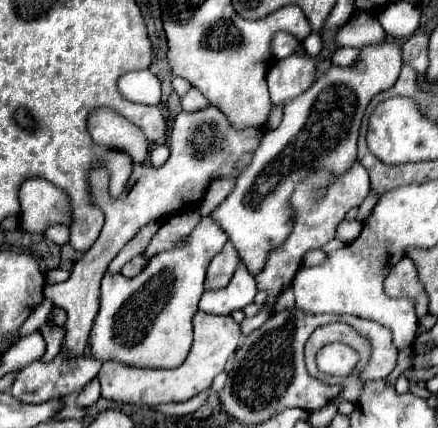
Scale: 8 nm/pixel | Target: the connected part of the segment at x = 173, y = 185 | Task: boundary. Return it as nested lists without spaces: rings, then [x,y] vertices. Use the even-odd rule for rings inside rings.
[[[207,106],[197,112],[179,112],[171,134],[169,134],[169,150],[171,156],[161,168],[143,166],[133,162],[131,178],[127,180],[125,190],[117,200],[111,200],[105,212],[105,224],[97,242],[83,254],[83,258],[73,266],[71,276],[67,282],[61,284],[47,284],[45,298],[49,298],[55,306],[67,312],[65,320],[65,338],[61,350],[67,352],[67,358],[79,358],[85,354],[89,332],[93,320],[99,312],[99,284],[109,266],[109,262],[121,252],[121,248],[131,242],[137,232],[149,224],[159,222],[167,216],[185,212],[185,206],[199,206],[205,198],[207,186],[213,180],[233,178],[237,170],[237,162],[243,154],[255,152],[259,140],[265,136],[265,128],[243,128],[237,130],[223,112],[215,106]]]

